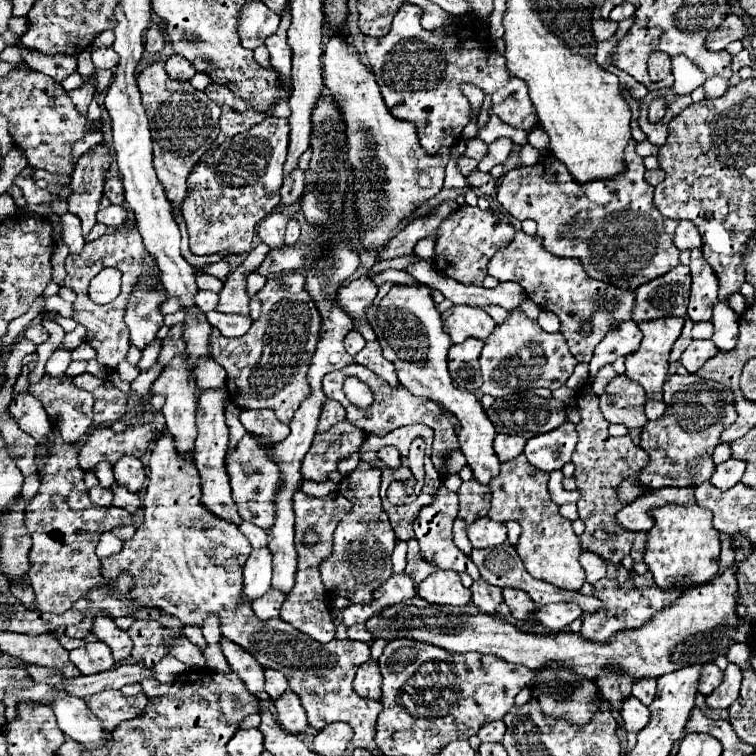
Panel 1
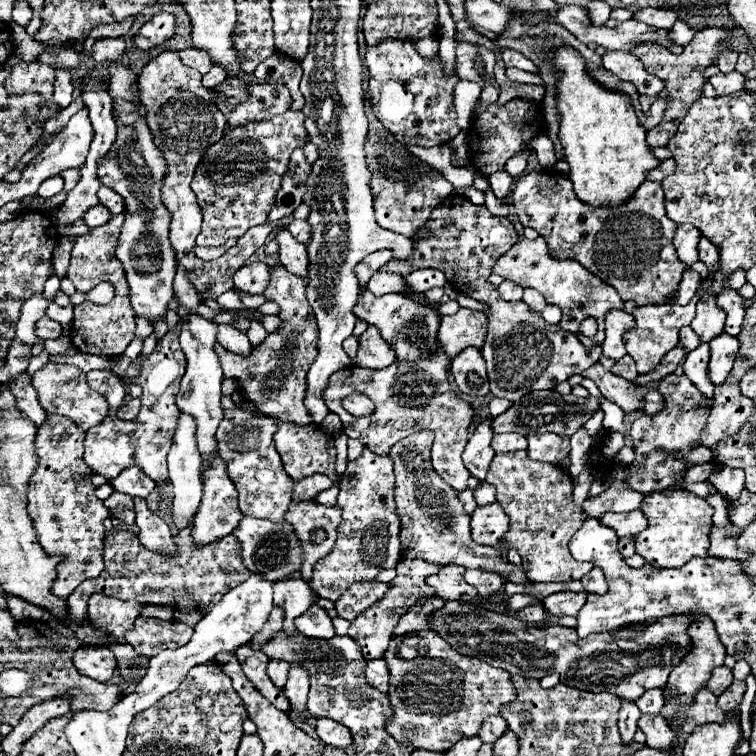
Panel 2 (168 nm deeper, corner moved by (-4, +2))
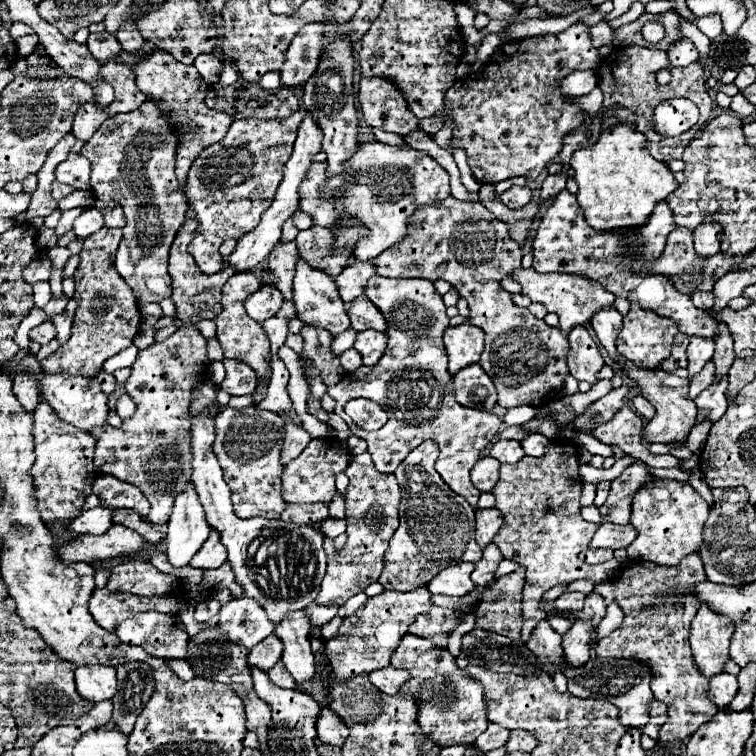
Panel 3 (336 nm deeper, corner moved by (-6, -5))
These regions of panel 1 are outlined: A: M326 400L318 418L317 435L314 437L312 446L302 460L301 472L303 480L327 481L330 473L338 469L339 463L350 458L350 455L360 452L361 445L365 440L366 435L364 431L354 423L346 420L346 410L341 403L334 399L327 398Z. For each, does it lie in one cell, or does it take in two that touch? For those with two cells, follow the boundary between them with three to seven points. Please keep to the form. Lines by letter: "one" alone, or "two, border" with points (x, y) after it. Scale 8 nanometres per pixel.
A: two, border (345, 420), (332, 424), (324, 432), (317, 432)

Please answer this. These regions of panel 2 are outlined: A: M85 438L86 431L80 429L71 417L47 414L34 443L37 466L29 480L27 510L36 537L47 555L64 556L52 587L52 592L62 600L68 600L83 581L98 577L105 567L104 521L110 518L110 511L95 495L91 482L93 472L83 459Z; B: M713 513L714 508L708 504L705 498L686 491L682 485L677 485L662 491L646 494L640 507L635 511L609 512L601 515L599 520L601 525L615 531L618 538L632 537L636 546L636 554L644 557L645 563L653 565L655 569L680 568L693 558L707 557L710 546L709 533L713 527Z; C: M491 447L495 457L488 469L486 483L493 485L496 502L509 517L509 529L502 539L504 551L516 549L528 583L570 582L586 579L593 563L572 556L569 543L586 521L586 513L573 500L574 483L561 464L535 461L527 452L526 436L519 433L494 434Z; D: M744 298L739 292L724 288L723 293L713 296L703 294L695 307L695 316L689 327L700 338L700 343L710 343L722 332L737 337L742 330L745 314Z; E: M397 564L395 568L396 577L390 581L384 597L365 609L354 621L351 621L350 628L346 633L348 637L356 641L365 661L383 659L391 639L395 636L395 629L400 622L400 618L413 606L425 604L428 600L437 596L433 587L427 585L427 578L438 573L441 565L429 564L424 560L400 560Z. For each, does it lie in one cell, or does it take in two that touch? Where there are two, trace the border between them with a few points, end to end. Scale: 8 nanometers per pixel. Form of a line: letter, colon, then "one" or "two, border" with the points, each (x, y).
A: one
B: two, border (639, 507), (646, 520), (646, 525), (633, 538)
C: two, border (526, 450), (521, 449), (495, 454)
D: two, border (715, 296), (715, 304), (724, 313), (723, 331)
E: one

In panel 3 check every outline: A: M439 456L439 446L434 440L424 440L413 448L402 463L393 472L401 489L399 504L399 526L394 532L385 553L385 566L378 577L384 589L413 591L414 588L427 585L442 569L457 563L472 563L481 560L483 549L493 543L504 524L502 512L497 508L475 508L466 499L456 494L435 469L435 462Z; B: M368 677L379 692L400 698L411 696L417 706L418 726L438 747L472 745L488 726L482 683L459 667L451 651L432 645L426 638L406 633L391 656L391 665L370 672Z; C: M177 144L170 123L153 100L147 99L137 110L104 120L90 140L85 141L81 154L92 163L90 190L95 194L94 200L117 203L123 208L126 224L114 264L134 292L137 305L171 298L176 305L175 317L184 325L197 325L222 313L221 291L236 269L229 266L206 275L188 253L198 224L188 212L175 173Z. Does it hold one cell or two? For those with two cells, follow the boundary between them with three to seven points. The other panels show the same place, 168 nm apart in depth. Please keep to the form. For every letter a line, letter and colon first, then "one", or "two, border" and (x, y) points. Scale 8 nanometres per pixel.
A: two, border (476, 508), (474, 510), (473, 534), (475, 542), (482, 549)
B: two, border (391, 665), (404, 668), (409, 674), (409, 677), (400, 686), (397, 695)
C: two, border (187, 211), (168, 252), (167, 271), (172, 288), (171, 297)

